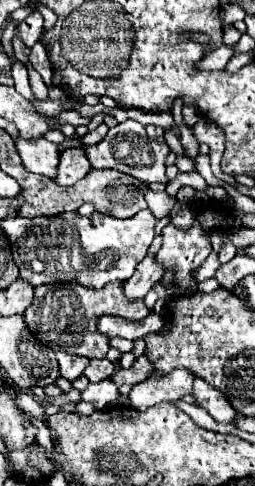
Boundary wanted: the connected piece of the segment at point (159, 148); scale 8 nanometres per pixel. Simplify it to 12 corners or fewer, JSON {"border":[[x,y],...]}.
{"border":[[135,120],[87,146],[93,168],[169,184],[165,142]]}

